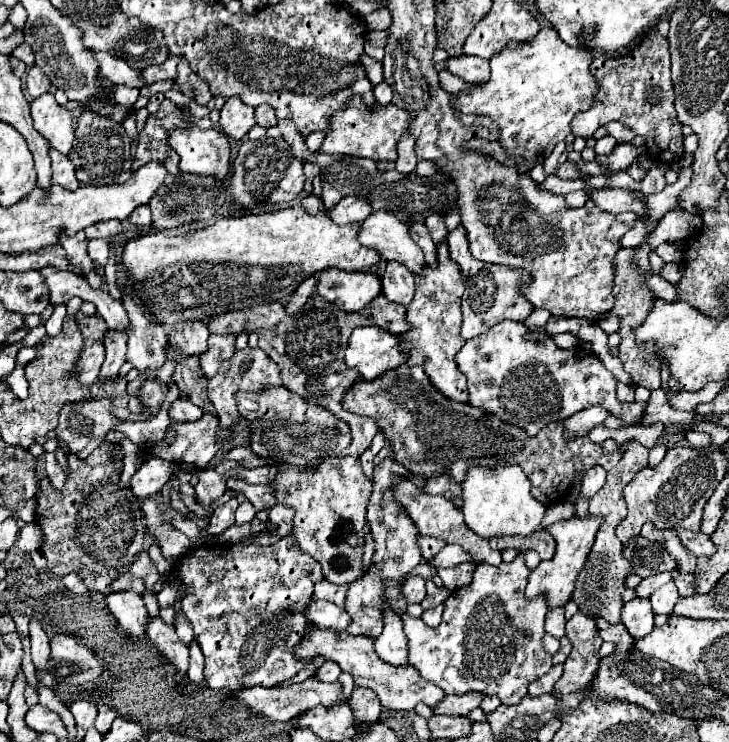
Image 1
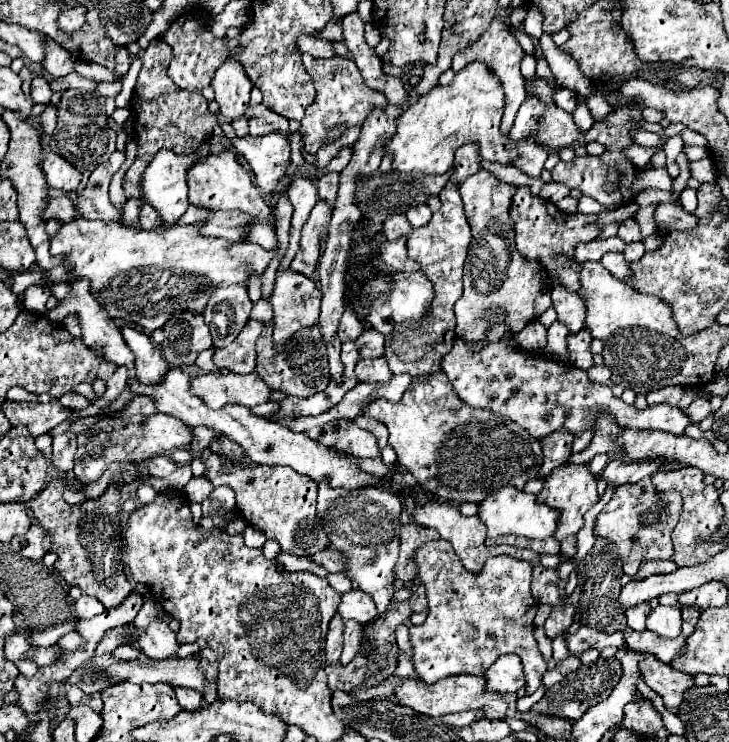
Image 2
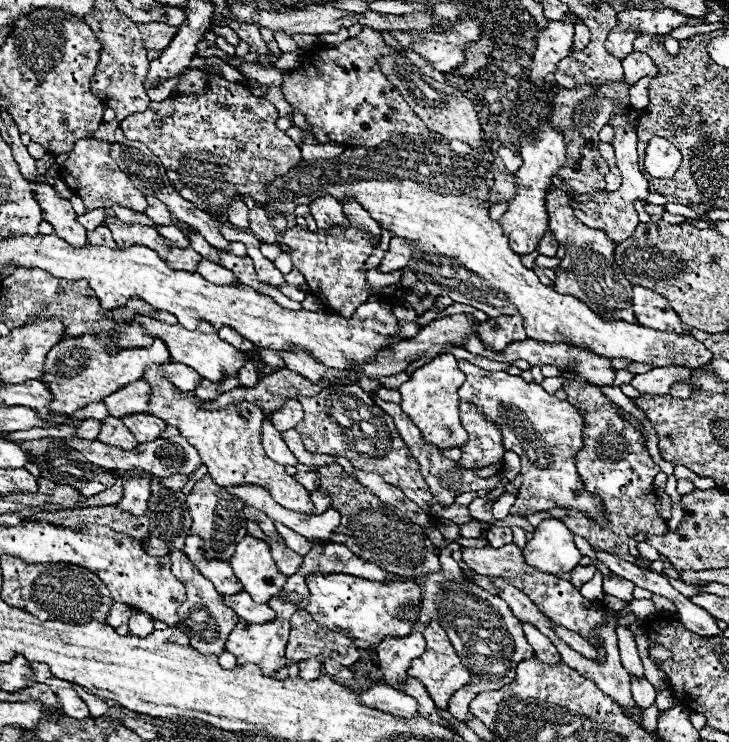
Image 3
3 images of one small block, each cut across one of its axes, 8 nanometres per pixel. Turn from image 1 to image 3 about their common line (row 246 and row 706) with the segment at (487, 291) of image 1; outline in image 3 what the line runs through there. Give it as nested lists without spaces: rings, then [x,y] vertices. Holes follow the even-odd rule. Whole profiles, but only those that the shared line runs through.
[[[448,548],[438,552],[440,556],[440,572],[430,572],[422,584],[422,610],[420,622],[426,626],[430,620],[438,620],[442,628],[448,632],[454,650],[458,652],[462,664],[472,672],[470,684],[460,688],[448,704],[448,712],[460,720],[470,722],[474,716],[468,712],[470,700],[478,696],[478,692],[492,692],[510,682],[514,682],[516,666],[522,660],[534,656],[532,646],[526,642],[522,632],[522,622],[510,612],[508,604],[494,594],[488,594],[478,584],[472,584],[462,576],[458,562],[450,556]]]

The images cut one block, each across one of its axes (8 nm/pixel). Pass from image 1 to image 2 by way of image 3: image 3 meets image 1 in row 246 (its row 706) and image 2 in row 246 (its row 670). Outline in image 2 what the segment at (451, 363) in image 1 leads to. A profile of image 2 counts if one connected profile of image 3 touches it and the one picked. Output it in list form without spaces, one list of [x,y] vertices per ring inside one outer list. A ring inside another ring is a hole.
[[[466,144],[458,148],[454,160],[454,174],[446,188],[440,192],[442,208],[434,212],[428,226],[414,228],[408,236],[408,256],[420,264],[420,270],[434,286],[434,300],[430,302],[430,314],[426,320],[418,320],[418,324],[402,324],[402,328],[390,332],[384,344],[384,358],[392,374],[410,374],[410,376],[426,376],[440,370],[440,360],[450,352],[452,342],[456,338],[456,316],[454,304],[462,296],[462,268],[468,252],[468,244],[472,240],[470,226],[464,216],[462,198],[458,188],[468,180],[468,176],[480,170],[480,154],[474,144]]]

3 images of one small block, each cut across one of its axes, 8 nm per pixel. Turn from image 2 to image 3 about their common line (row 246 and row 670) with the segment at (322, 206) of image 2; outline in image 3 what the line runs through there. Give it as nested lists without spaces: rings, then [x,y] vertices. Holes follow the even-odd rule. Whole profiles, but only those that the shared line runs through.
[[[312,658],[312,660],[302,660],[300,666],[300,678],[302,680],[316,680],[322,674],[322,660]]]

